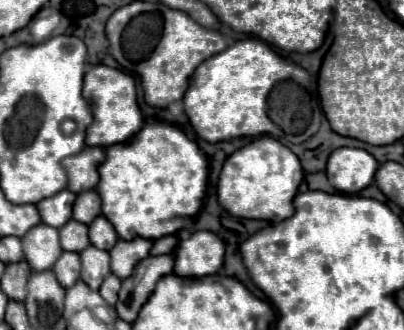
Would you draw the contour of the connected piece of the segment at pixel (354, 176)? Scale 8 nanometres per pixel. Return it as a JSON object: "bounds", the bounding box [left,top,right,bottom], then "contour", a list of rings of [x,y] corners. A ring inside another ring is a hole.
{"bounds":[327,147,377,193],"contour":[[[339,147],[327,159],[327,179],[341,193],[359,193],[371,185],[377,171],[377,161],[365,149]]]}

